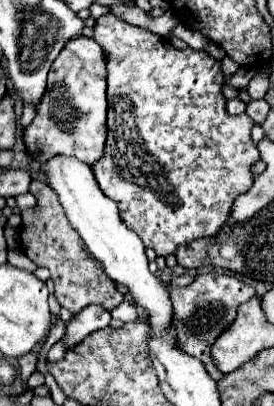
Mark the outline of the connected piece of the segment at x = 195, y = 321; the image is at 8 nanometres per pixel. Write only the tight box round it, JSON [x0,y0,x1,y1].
[169,272,255,380]

